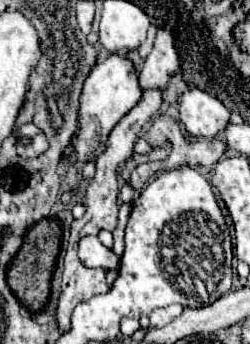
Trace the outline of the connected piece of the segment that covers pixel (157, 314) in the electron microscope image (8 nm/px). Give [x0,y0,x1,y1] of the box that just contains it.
[150,303,178,327]

